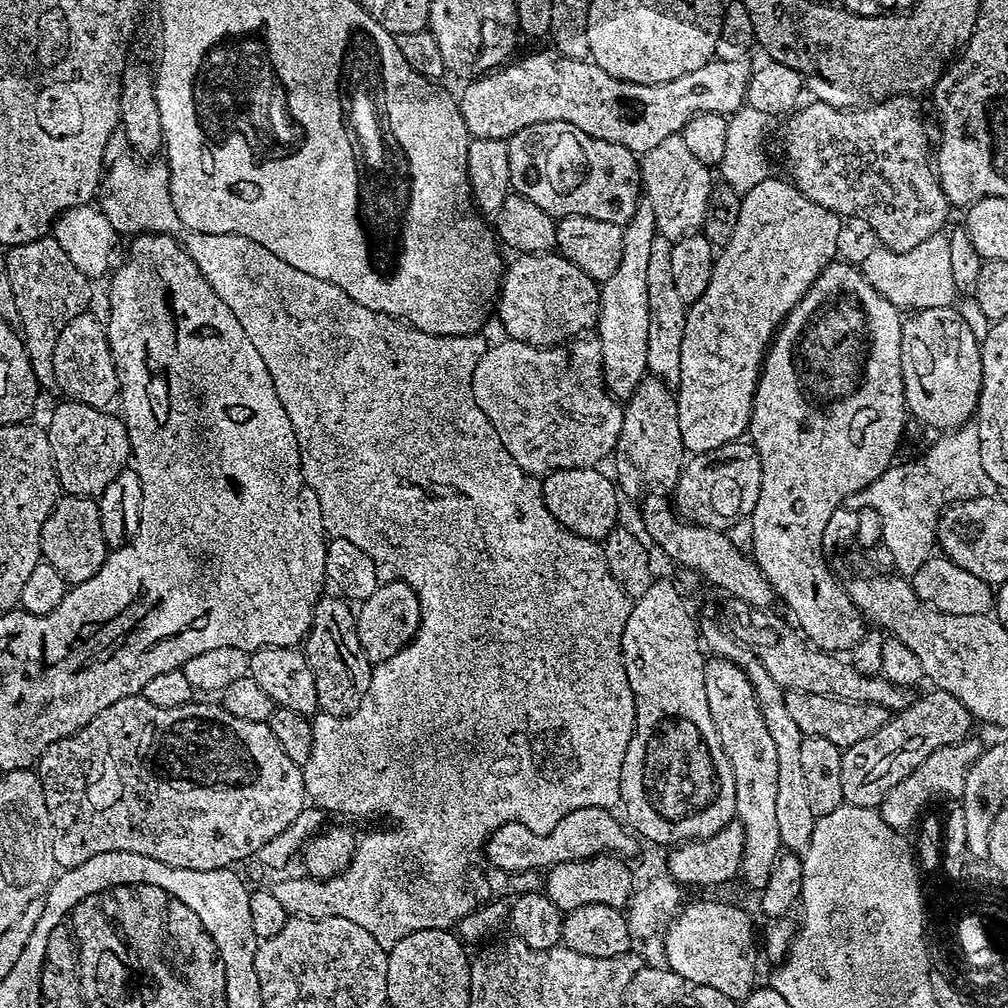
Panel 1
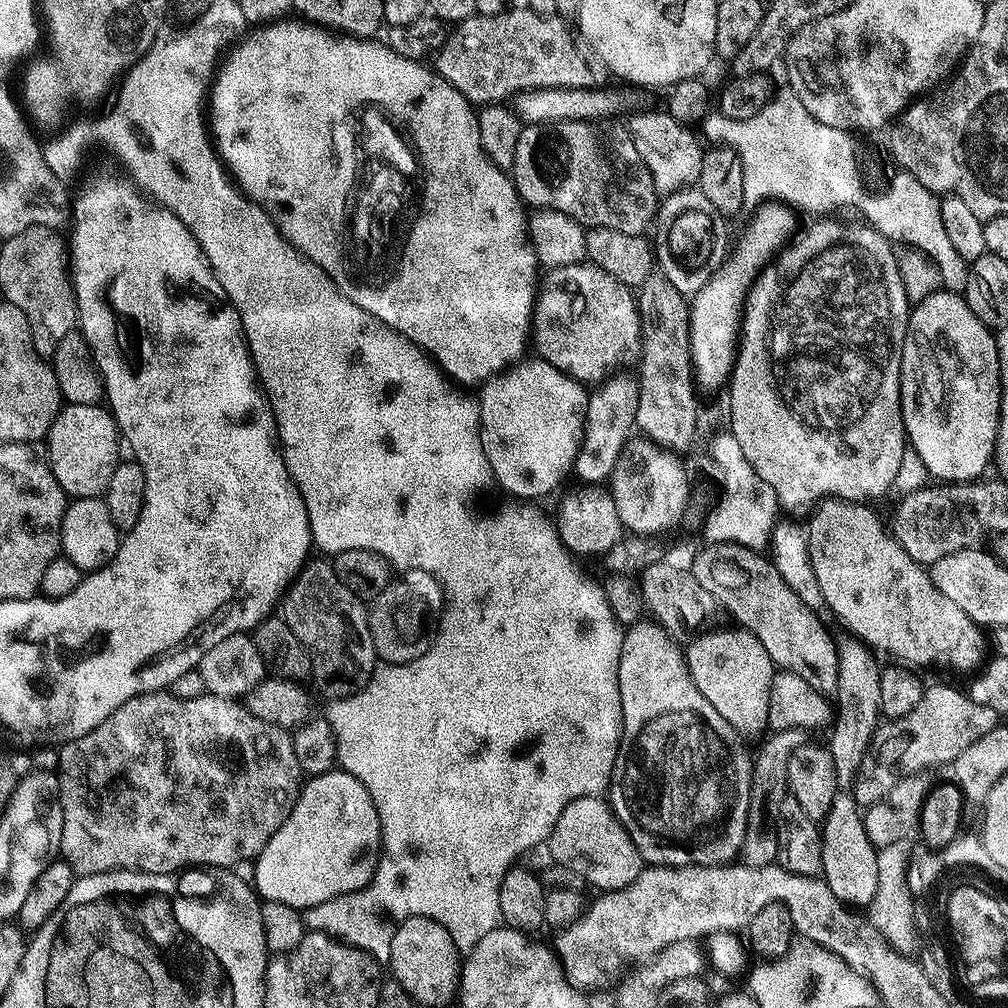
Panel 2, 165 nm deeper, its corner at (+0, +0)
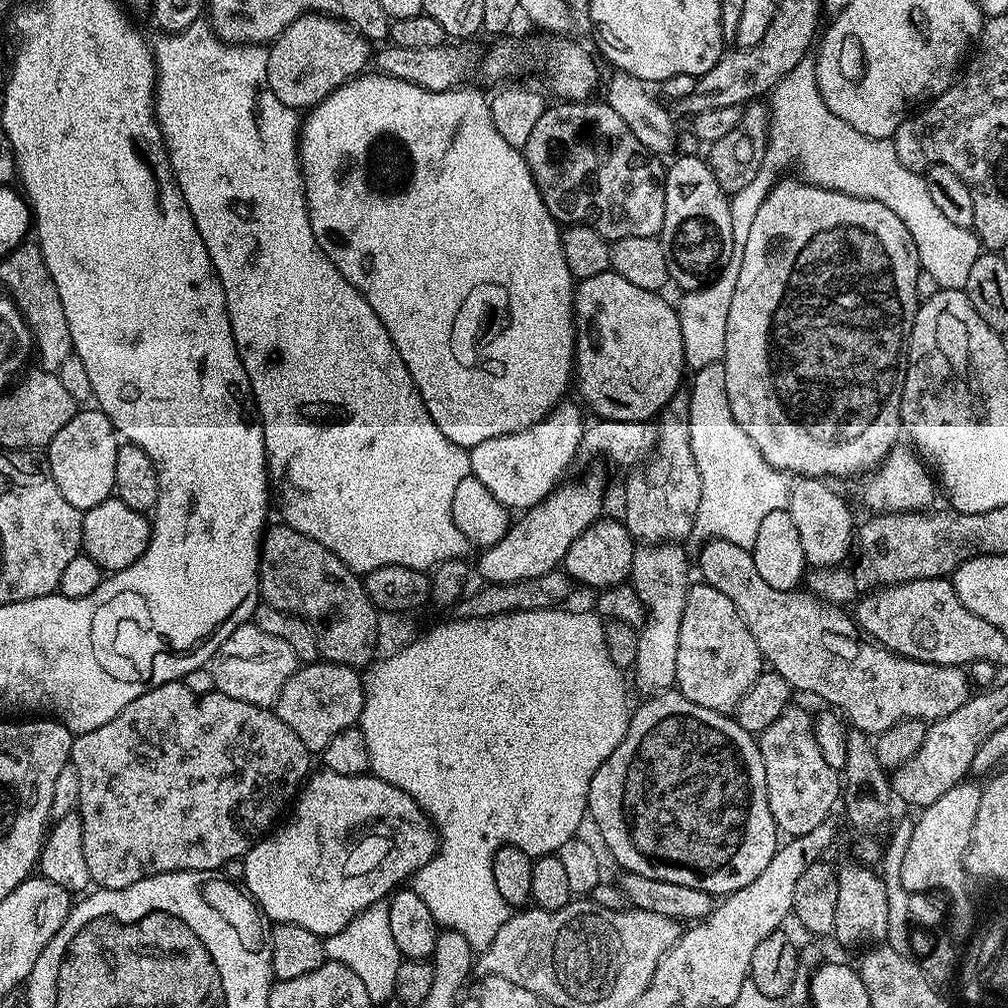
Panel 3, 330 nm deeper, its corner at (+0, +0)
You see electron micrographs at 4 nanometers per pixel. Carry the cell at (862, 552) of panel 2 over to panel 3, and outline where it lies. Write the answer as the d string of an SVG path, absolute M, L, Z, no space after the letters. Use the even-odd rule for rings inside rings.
M815 476L797 479L791 485L787 510L794 520L802 540L805 562L813 569L834 568L849 559L848 551L854 548L854 524L848 504L831 488L829 481Z

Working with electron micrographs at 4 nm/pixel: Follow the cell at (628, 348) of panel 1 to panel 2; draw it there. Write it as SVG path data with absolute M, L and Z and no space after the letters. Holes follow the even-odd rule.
M633 379L626 381L625 384L612 383L616 382L605 383L588 398L584 415L584 437L580 440L580 449L574 465L574 476L577 476L581 480L580 484L584 486L600 486L611 477L622 450L636 428L639 383Z

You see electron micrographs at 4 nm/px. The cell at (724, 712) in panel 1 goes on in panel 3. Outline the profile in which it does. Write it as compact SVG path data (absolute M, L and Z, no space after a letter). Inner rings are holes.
M693 583L688 589L686 610L682 610L682 626L678 630L675 683L678 691L706 710L732 714L765 668L758 642L754 642L754 634L750 634L746 622L742 622L734 602L714 590L714 586Z

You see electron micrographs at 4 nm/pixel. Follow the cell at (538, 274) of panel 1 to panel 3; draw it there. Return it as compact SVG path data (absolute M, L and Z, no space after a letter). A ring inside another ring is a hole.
M611 270L594 274L594 278L586 278L575 285L572 302L576 325L574 388L580 391L579 399L585 405L588 403L599 419L618 422L651 421L659 417L673 396L681 391L680 379L686 373L686 365L679 314L662 297L660 292L642 290L642 286L626 282L626 278Z

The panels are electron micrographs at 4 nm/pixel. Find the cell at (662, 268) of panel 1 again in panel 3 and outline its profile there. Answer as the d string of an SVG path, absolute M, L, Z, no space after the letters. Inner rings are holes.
M684 390L677 392L668 403L667 411L659 417L656 446L643 465L644 472L632 470L627 473L622 522L633 541L641 545L684 542L692 535L701 501L702 477L691 450L690 430L685 419L688 414L688 395Z

